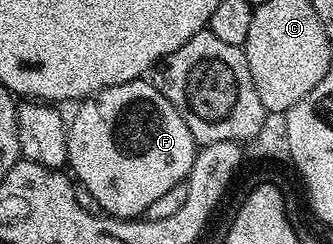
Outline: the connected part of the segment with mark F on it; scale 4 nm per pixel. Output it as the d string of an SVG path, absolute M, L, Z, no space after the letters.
M136 78L126 84L106 86L98 93L79 103L76 115L70 118L68 128L68 161L75 181L88 189L103 213L125 220L136 220L147 215L148 206L159 200L170 188L181 185L187 179L196 159L198 143L190 136L186 120L178 116L178 108L154 88L151 81Z

